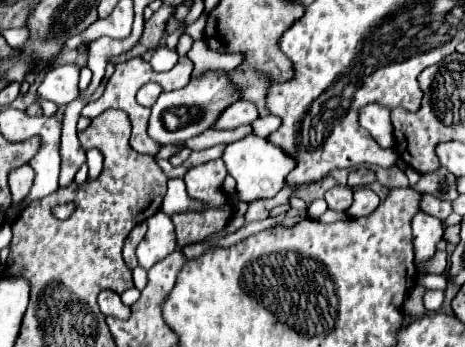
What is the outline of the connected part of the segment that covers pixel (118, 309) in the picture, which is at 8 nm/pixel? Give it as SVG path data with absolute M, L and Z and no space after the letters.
M100 292L98 296L98 306L104 316L114 316L114 318L128 318L130 308L122 304L120 296L116 292Z

